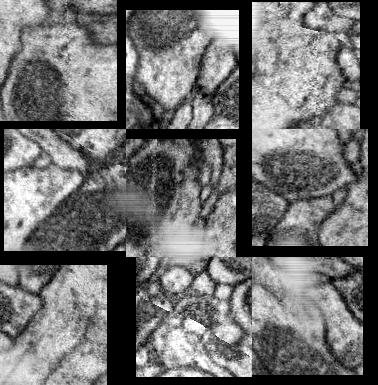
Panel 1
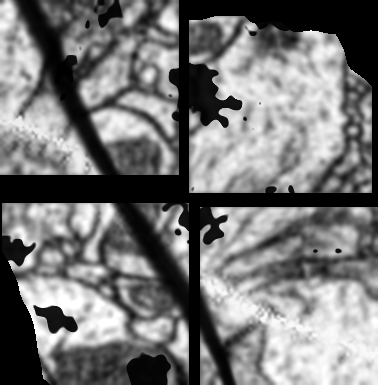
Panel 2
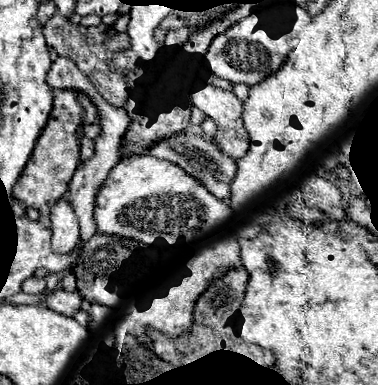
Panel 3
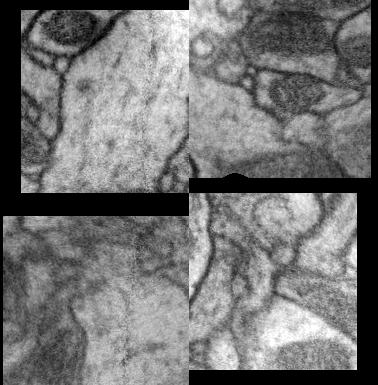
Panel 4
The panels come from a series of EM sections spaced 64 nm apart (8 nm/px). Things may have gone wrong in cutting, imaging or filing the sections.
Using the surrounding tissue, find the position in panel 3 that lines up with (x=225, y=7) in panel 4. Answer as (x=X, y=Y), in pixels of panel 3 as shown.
(x=59, y=242)

